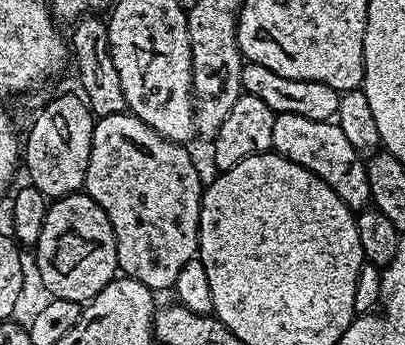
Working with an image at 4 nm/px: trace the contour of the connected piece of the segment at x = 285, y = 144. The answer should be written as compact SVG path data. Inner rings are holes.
M296 113L275 114L272 151L320 177L320 181L324 181L324 185L328 185L328 189L332 189L351 211L357 213L371 206L366 159L352 149L348 137L340 133L337 122L312 121L312 117L300 117Z

